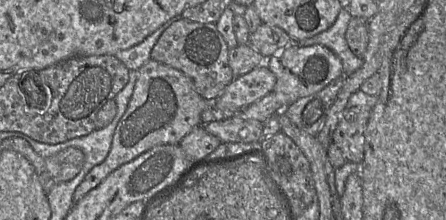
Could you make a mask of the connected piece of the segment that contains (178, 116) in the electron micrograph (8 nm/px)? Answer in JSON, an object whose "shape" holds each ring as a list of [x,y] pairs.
{"shape":[[[149,59],[138,70],[138,79],[132,96],[116,127],[107,157],[94,166],[77,186],[73,194],[74,204],[98,186],[110,173],[140,154],[158,145],[179,145],[193,128],[202,125],[201,116],[208,104],[196,91],[189,77],[175,68]]]}

